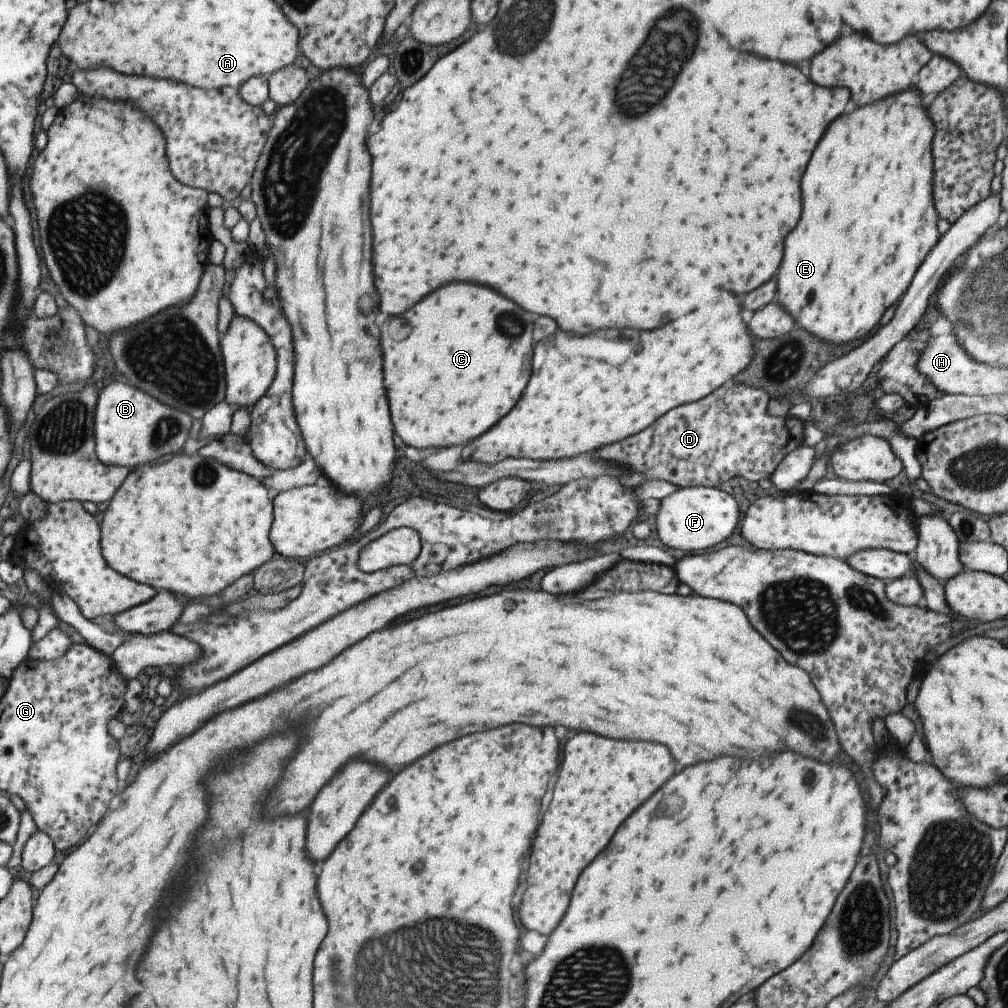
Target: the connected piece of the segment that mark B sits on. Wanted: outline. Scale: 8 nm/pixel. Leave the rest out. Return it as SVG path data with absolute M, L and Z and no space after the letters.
M127 382L103 386L97 394L93 414L94 452L101 464L129 469L137 464L155 462L161 456L175 454L181 447L189 446L187 434L192 418L171 406L161 406L161 402Z

